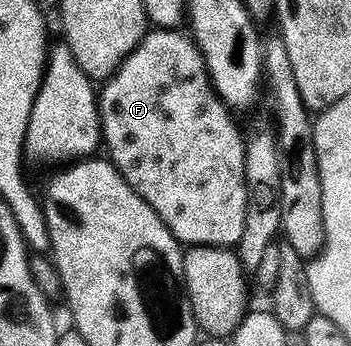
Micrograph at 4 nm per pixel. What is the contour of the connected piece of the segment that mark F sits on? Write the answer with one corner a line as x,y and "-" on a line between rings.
153,27
151,30
145,32
144,36
138,42
138,46
134,46
134,50
126,57
125,60
120,63
118,70
113,76
108,77
107,80
103,81
102,87
98,92
98,103
100,106
100,131
102,133
102,144
106,149
108,147
108,152
106,152
107,159
111,160
113,166
120,171
122,178
126,178
126,182
138,193
143,200
154,209
158,214
158,218
162,218
162,222
168,229
172,231
172,235
180,241
181,245
184,246
195,246
197,244
209,244
215,248
232,248
238,242
238,238
242,236
242,225
246,222
246,182
244,181
244,141
245,139
240,136
240,128
236,125
236,120
233,113
230,111
227,104
219,96
214,89
212,89
212,79
208,76
208,67
204,65
204,56
198,50
196,41
192,39
191,35
185,34
183,36
183,31
177,30
175,28
157,28

